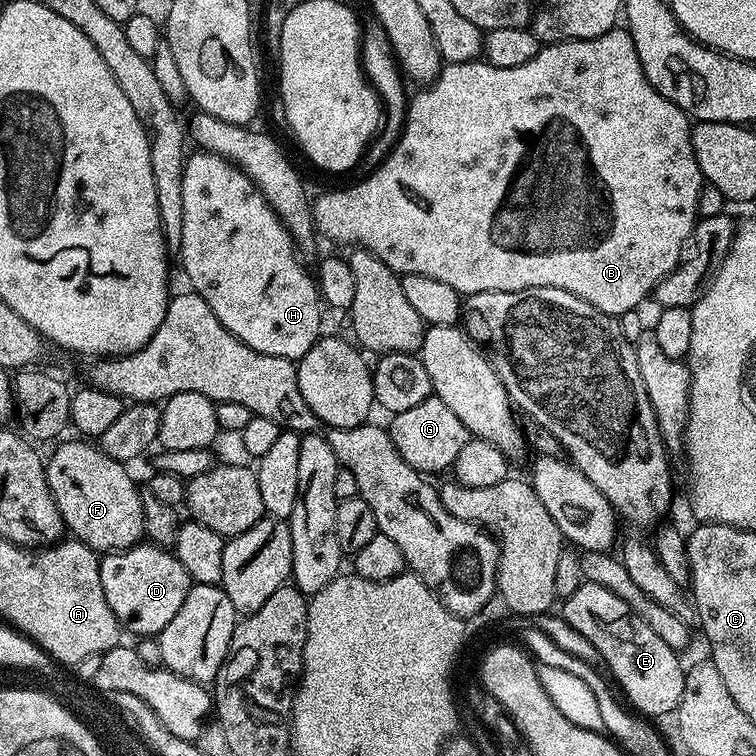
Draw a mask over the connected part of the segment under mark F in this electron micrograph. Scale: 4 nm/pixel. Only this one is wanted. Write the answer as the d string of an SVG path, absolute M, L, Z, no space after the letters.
M84 438L75 439L65 439L60 442L65 442L65 444L57 443L52 457L47 457L46 460L50 494L62 514L65 529L75 539L81 540L98 554L123 552L124 549L141 543L144 536L144 502L142 492L136 489L131 474L127 472L129 469L125 465L119 464L114 458L102 454L102 450L95 443Z

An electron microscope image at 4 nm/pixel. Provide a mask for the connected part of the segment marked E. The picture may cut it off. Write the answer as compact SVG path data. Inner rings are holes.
M587 582L580 584L563 604L562 617L566 623L598 650L603 663L612 671L611 679L620 683L625 696L623 699L629 705L632 703L631 707L637 713L645 712L640 713L645 717L675 713L684 689L685 665L680 665L678 653L666 646L666 642L662 642L646 622L642 622L635 610L626 606L618 594L606 590L606 586Z

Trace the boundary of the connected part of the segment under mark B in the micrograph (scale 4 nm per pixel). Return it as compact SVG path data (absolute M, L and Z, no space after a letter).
M617 26L611 28L606 34L589 40L557 40L545 43L541 47L539 54L534 58L530 58L530 62L526 62L526 66L503 68L502 66L487 63L480 58L470 62L444 64L440 73L436 75L435 80L431 84L421 87L419 91L420 93L413 100L411 97L407 101L406 119L402 125L400 138L389 152L388 157L376 168L371 169L367 173L368 177L365 180L360 180L357 184L350 185L349 188L336 188L333 192L328 192L325 196L318 197L317 200L315 197L314 203L311 205L312 217L315 220L315 229L323 239L325 236L326 239L333 240L336 244L352 244L348 246L365 248L370 254L374 254L382 262L386 262L386 266L390 266L390 270L394 270L400 276L426 274L426 278L435 278L438 282L446 282L446 286L450 286L450 290L459 292L461 297L464 298L474 294L482 294L483 292L517 292L527 288L557 288L558 290L566 290L570 294L590 302L590 306L594 306L600 312L606 313L607 316L617 318L627 312L637 311L641 307L639 304L647 296L649 299L655 293L658 282L662 282L662 278L669 276L680 265L684 249L687 248L688 241L692 238L692 231L696 229L698 194L704 189L706 181L704 175L700 172L698 158L694 158L690 117L681 108L674 106L674 102L662 98L662 94L658 94L658 90L654 90L654 86L650 86L650 82L642 70L642 62L638 62L638 50L634 46L634 38L628 32L627 27Z

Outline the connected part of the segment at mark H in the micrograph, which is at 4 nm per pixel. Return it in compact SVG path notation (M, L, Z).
M196 150L193 153L193 156L191 153L185 159L184 173L182 174L183 223L182 242L178 251L178 257L184 263L184 272L188 275L189 282L192 283L189 284L191 291L198 293L208 303L210 310L214 310L218 322L222 322L222 326L226 326L226 330L230 330L230 334L234 334L239 340L246 342L246 346L250 346L262 354L286 358L293 362L300 361L322 336L322 331L320 332L322 297L313 273L304 269L305 261L298 255L297 246L292 240L291 234L288 233L287 226L283 224L279 215L254 186L251 178L242 169L237 168L236 165L230 163L222 156L215 156L212 152L203 150Z

